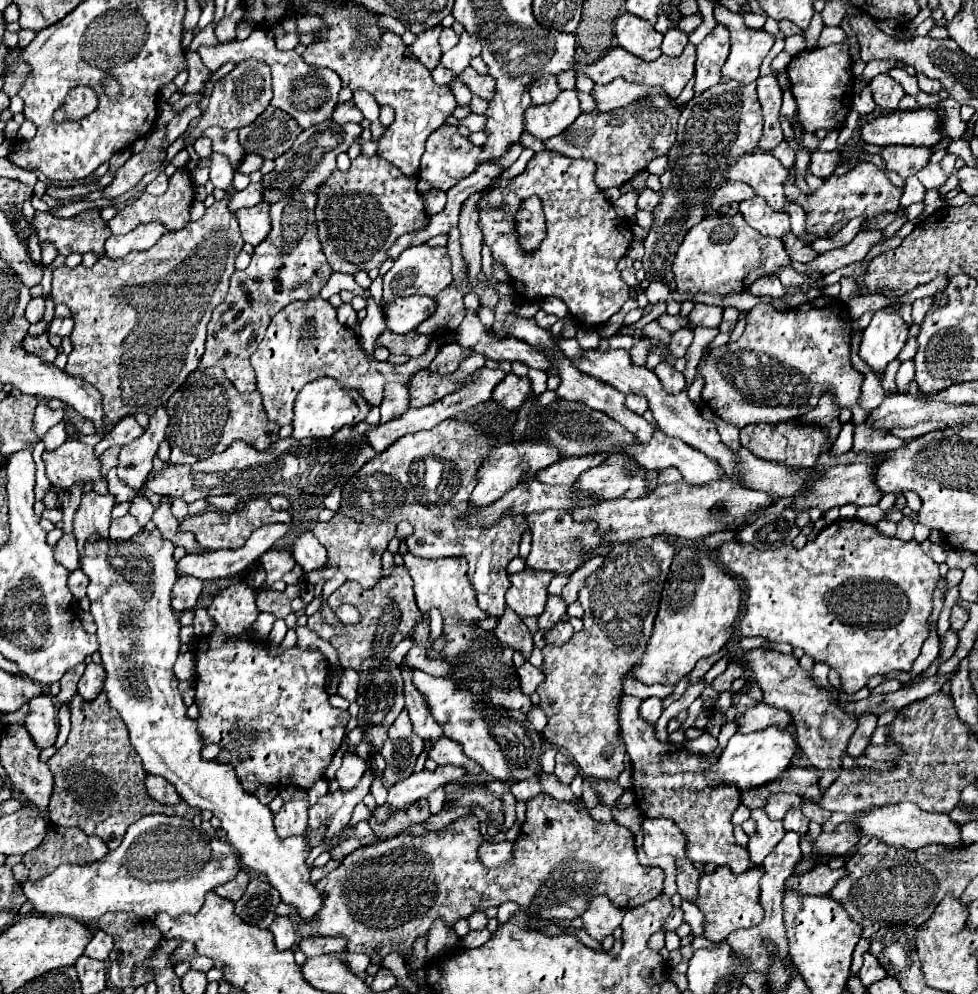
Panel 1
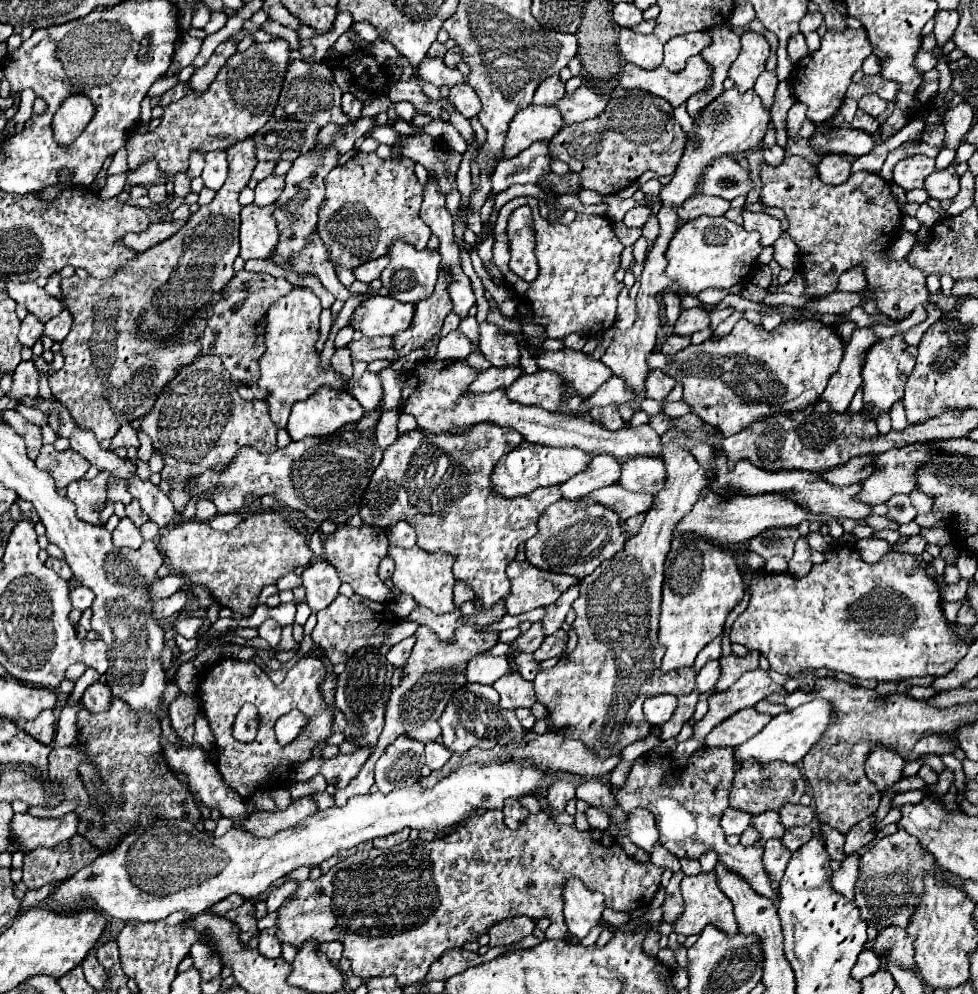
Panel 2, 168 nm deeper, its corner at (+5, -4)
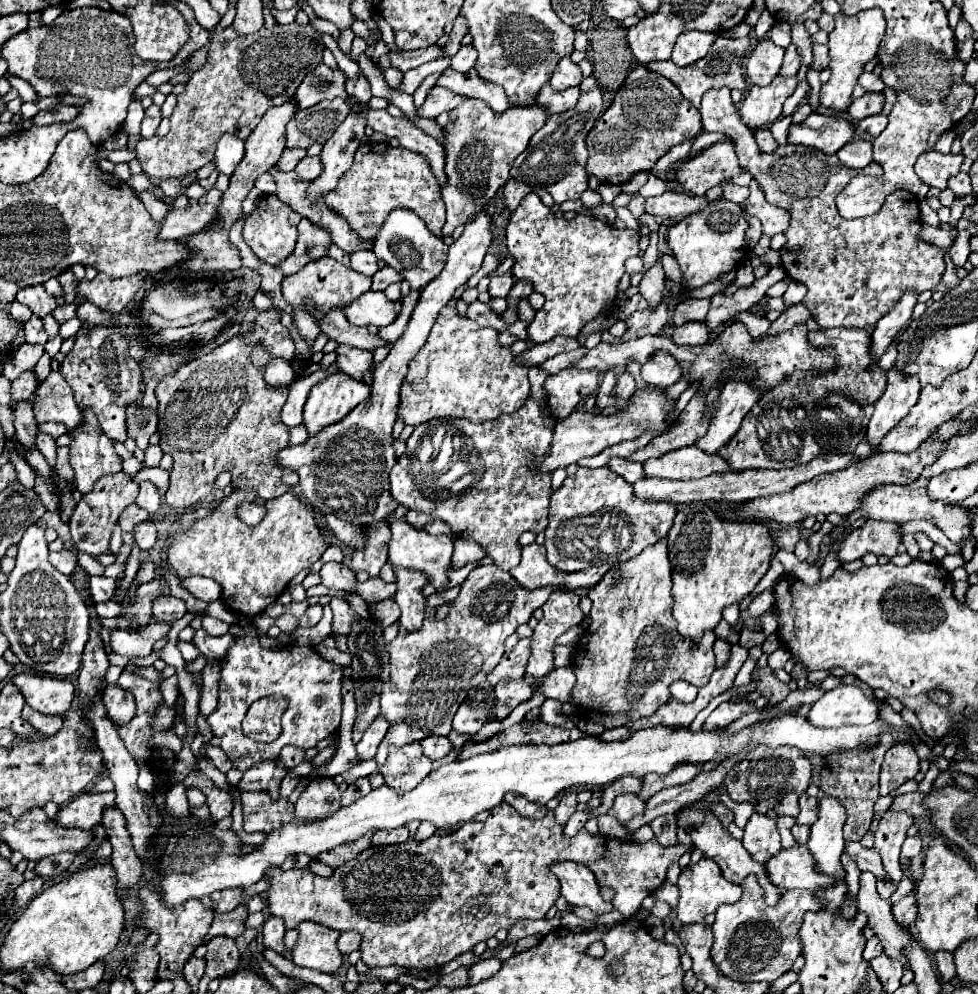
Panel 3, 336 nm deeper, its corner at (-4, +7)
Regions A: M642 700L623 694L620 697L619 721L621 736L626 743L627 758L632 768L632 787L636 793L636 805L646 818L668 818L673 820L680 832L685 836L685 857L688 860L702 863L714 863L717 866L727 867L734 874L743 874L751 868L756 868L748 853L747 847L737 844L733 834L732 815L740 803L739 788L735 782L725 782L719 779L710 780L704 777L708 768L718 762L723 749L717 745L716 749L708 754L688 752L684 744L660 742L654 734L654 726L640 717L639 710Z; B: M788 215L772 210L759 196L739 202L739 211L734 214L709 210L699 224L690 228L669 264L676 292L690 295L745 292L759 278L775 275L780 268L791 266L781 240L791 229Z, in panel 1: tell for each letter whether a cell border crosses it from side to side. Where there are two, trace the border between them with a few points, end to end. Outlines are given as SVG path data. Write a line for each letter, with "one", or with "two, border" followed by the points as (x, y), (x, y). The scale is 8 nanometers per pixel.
A: one
B: two, border (738, 211), (752, 227), (764, 235), (781, 238)

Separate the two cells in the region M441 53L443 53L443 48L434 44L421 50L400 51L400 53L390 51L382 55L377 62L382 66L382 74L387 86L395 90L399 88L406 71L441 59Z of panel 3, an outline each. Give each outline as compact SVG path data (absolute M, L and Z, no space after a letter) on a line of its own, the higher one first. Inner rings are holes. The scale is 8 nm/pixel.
M434 44L421 50L400 51L400 53L390 51L388 52L388 61L392 67L406 73L409 69L416 69L425 63L441 59L441 53L443 53L443 48Z
M388 52L382 55L377 62L382 66L382 74L386 79L387 86L394 90L398 89L402 82L401 80L404 77L404 73L396 69L396 67L392 67L392 65L390 65L390 61L388 61Z

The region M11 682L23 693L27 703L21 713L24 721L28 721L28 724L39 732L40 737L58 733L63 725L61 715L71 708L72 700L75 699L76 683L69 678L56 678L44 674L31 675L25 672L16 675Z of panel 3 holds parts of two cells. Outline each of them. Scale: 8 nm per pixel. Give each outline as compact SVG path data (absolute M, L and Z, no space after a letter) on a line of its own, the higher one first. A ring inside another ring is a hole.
M24 672L12 678L11 682L23 693L28 706L43 715L63 715L71 708L76 695L76 683L69 678Z
M28 704L23 707L21 716L24 718L24 721L28 721L28 724L32 725L32 728L39 732L40 737L55 735L63 725L61 716L43 715L34 711Z

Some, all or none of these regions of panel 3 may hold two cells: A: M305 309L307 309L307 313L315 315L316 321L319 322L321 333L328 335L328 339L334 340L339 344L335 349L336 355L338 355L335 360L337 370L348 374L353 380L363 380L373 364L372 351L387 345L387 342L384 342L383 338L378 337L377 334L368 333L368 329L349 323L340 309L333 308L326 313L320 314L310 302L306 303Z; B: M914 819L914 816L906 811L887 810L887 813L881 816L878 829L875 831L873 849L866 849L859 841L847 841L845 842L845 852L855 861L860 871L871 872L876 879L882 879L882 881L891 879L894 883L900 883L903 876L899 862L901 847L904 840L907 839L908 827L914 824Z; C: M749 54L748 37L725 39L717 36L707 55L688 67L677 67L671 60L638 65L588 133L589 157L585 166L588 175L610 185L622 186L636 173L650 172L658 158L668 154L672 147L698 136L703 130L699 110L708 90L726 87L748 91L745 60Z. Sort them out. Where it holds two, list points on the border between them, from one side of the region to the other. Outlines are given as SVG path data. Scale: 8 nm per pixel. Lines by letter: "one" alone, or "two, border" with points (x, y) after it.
A: two, border (339, 344), (344, 343), (352, 347), (371, 351)
B: two, border (873, 849), (879, 855), (888, 878)
C: two, border (645, 66), (665, 76), (689, 102), (699, 109)

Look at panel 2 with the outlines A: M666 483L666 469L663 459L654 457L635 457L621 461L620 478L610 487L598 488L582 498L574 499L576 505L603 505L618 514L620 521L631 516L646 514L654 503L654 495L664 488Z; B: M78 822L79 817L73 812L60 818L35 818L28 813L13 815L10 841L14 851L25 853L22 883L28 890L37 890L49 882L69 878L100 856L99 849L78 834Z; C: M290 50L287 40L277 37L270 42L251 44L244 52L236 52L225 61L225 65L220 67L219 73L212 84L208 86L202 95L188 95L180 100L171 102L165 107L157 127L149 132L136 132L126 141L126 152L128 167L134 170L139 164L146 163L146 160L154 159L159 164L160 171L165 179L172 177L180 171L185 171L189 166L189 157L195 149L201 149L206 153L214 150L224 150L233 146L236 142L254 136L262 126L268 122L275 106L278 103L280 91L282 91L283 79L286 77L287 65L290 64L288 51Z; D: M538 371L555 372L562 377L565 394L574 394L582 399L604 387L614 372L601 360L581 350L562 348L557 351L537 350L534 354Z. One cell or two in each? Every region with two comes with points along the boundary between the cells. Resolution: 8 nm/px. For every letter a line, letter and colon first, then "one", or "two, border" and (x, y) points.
A: two, border (616, 483), (631, 491), (647, 491), (653, 495)
B: two, border (77, 834), (69, 839), (60, 841), (54, 846), (35, 847), (25, 853)
C: one
D: one

